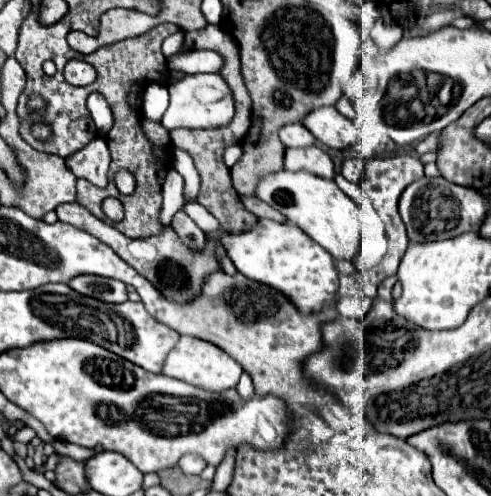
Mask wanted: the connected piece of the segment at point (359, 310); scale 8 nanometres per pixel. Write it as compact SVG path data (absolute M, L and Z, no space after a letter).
M340 298L338 302L338 312L344 316L344 318L354 318L354 320L364 320L366 314L370 312L372 308L372 298Z

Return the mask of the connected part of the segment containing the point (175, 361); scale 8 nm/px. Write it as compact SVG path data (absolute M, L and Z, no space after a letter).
M180 336L180 340L176 342L176 346L170 350L170 354L166 358L162 374L188 382L188 384L194 384L198 388L206 388L210 392L224 392L238 384L242 366L232 356L228 356L226 352L222 352L220 348L216 348L210 342L204 342L204 340L192 338L192 336Z

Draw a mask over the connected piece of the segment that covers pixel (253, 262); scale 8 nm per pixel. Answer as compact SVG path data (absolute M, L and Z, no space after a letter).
M258 220L254 228L242 234L220 232L220 244L240 274L280 290L302 314L320 312L338 290L334 258L292 222L280 224L274 220Z

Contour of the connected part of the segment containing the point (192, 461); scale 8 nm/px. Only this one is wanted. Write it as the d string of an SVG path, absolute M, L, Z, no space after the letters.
M188 454L188 456L182 456L182 460L178 462L178 466L182 468L184 474L200 474L206 468L206 462L202 462L200 456Z

